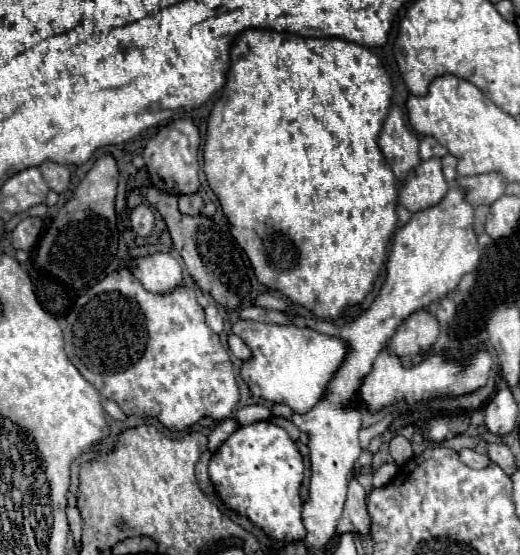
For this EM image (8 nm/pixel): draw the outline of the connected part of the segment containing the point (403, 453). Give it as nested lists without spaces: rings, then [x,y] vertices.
[[[393,437],[389,441],[389,455],[397,465],[403,465],[411,459],[411,443],[405,437]]]

